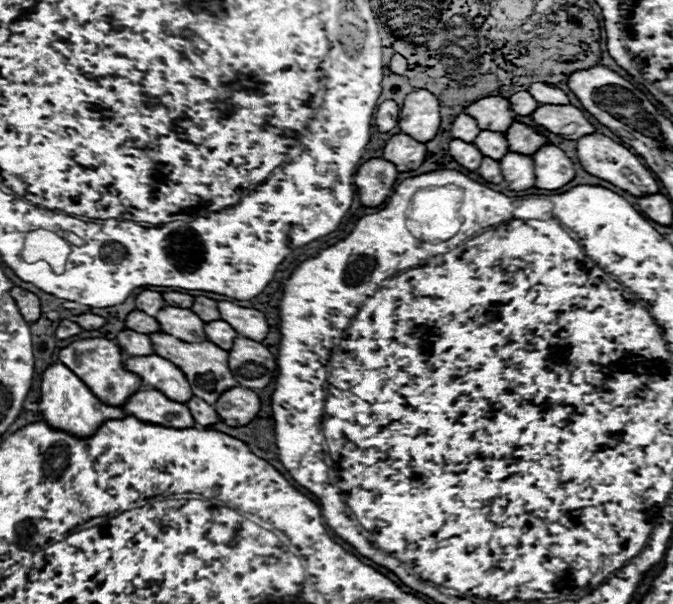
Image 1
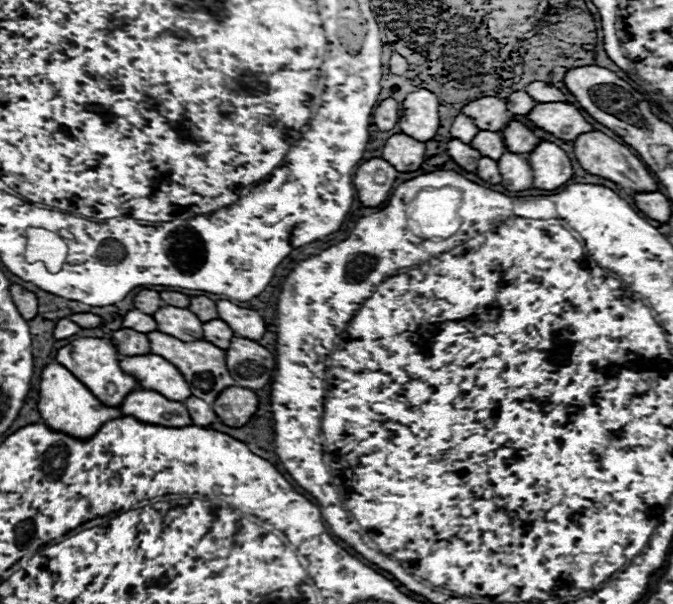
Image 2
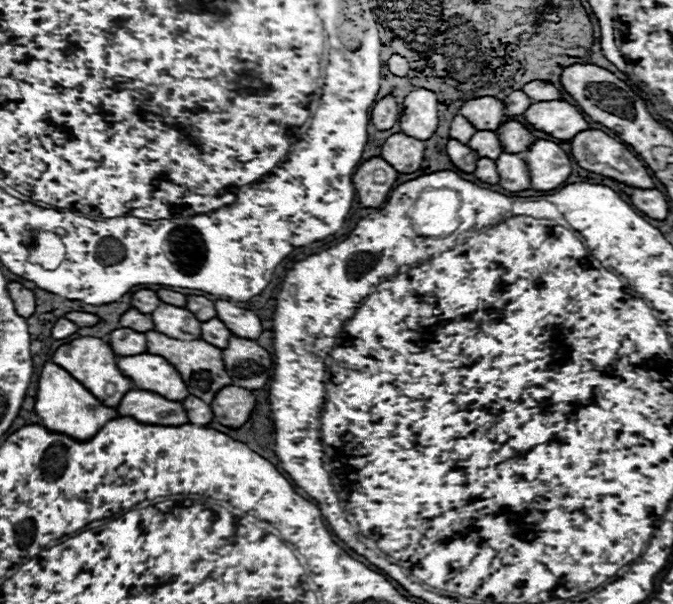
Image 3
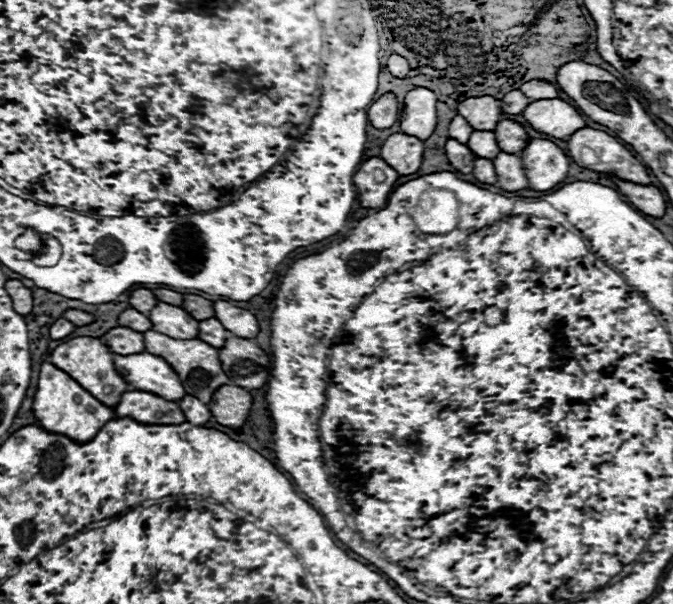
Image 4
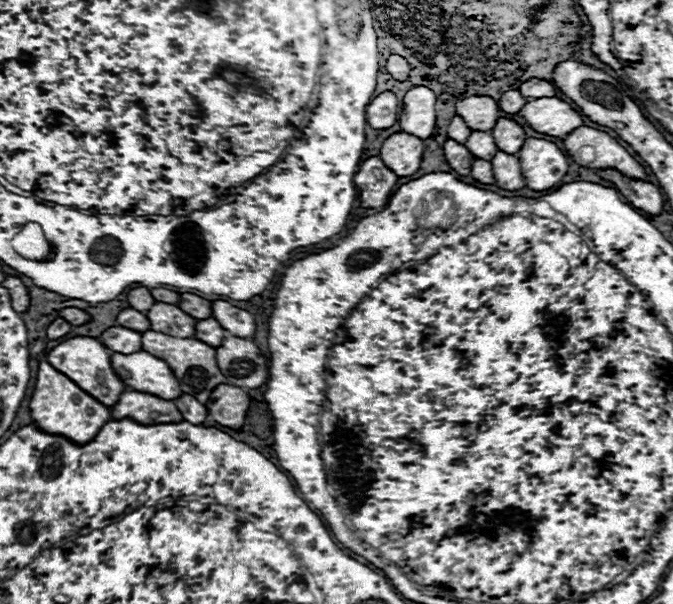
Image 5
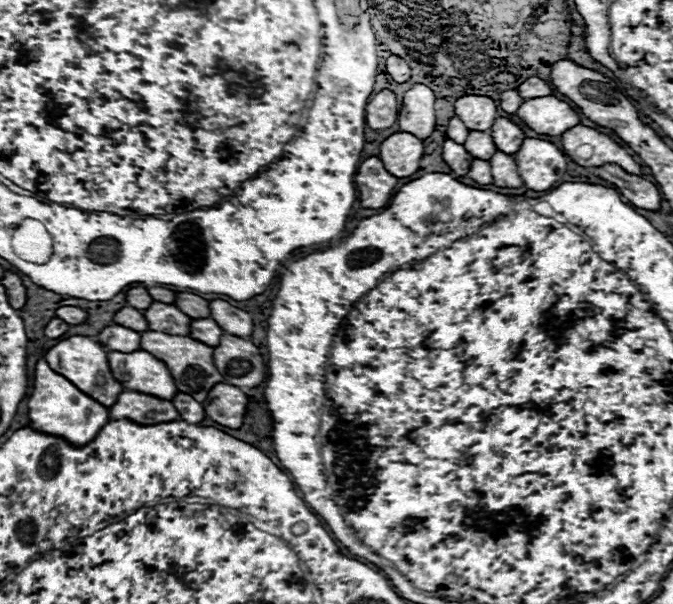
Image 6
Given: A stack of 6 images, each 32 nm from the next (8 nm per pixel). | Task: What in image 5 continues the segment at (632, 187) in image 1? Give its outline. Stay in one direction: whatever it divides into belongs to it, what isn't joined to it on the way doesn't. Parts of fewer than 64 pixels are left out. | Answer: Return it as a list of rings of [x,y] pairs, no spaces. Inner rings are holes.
[[[576,128],[574,132],[570,132],[564,138],[564,146],[568,156],[584,166],[584,168],[592,168],[592,170],[608,170],[614,168],[618,170],[622,176],[630,176],[634,180],[644,180],[648,182],[648,174],[644,170],[644,166],[640,166],[626,148],[622,148],[612,136],[608,136],[606,132],[594,130],[594,128]],[[582,146],[590,146],[594,150],[594,158],[592,160],[580,160],[580,148]]]

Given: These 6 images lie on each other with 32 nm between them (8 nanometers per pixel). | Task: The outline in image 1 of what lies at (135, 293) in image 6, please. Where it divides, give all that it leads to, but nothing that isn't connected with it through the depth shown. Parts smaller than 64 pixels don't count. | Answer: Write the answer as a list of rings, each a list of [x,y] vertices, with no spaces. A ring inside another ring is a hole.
[[[144,290],[144,292],[138,294],[138,298],[136,298],[136,308],[142,310],[142,312],[146,312],[148,316],[156,316],[164,306],[166,306],[166,300],[162,298],[160,292]]]

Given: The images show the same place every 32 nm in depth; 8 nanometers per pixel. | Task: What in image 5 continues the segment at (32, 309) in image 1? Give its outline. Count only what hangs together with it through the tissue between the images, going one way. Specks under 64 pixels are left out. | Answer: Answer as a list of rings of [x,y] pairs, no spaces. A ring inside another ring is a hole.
[[[8,276],[4,280],[4,286],[8,288],[8,294],[12,298],[12,304],[14,304],[14,310],[16,312],[26,312],[30,308],[30,294],[28,294],[28,288],[20,282],[20,278],[14,278],[14,276]]]

